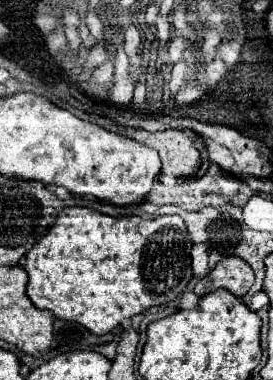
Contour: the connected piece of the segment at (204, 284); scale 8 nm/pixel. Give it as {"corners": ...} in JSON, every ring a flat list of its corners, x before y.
{"corners":[[225,257,217,263,213,271,209,271,197,285,195,295,203,297,217,289,227,289,235,297,243,297,253,285,251,267,241,257]]}

